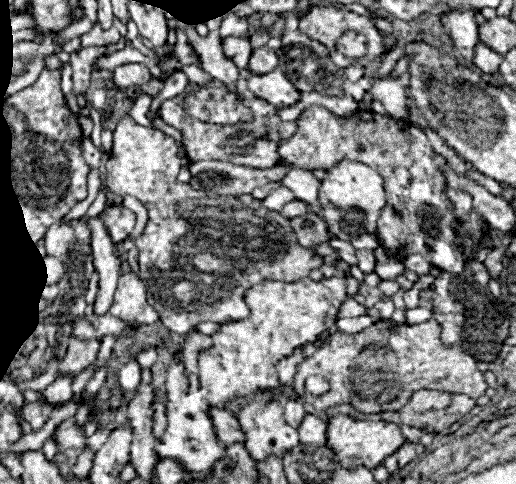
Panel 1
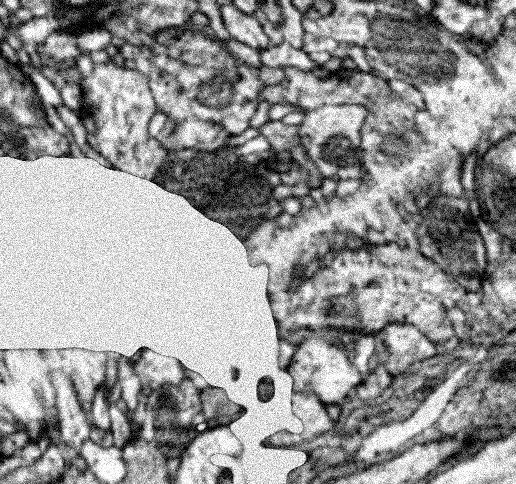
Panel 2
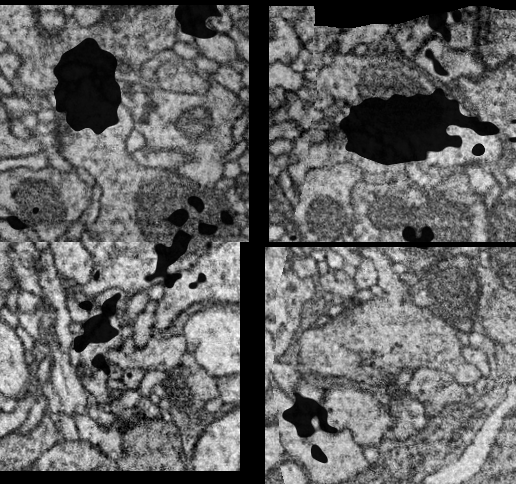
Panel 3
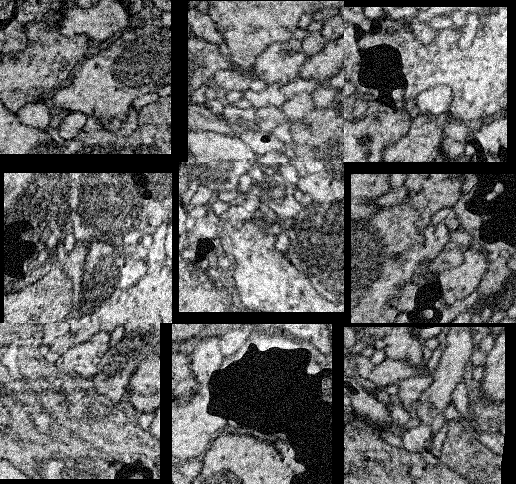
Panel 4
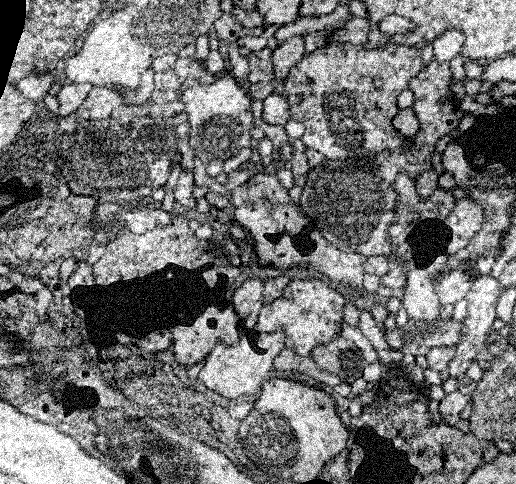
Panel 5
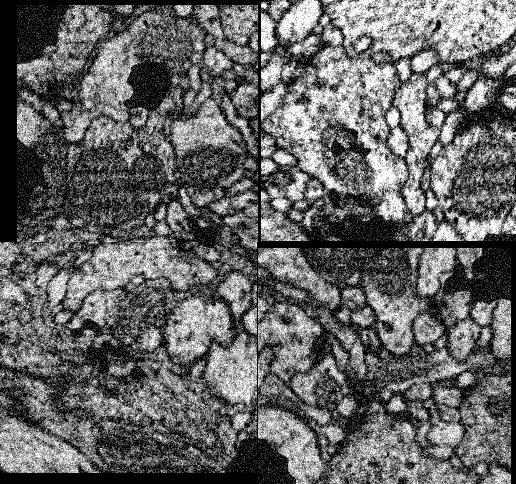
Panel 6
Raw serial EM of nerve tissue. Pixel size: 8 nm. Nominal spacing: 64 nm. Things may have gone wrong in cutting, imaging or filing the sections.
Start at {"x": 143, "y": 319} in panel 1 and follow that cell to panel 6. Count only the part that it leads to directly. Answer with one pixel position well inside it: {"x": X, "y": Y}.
{"x": 438, "y": 256}

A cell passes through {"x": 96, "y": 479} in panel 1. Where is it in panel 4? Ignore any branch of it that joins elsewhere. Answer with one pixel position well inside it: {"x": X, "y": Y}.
{"x": 403, "y": 344}

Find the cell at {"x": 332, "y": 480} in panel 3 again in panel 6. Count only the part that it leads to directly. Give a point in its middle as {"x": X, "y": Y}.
{"x": 236, "y": 376}

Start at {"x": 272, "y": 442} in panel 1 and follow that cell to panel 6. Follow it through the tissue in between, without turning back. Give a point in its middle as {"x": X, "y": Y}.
{"x": 296, "y": 340}

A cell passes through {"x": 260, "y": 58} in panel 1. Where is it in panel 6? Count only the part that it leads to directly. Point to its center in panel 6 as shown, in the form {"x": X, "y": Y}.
{"x": 279, "y": 8}

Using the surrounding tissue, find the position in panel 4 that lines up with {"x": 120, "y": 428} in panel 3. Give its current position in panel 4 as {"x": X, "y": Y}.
{"x": 378, "y": 438}

